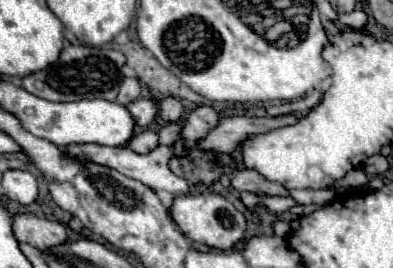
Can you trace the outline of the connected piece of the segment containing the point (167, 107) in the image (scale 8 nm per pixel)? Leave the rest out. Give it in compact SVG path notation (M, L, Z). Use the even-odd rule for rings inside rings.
M162 97L158 101L158 115L166 123L176 123L182 117L182 103L176 97Z

